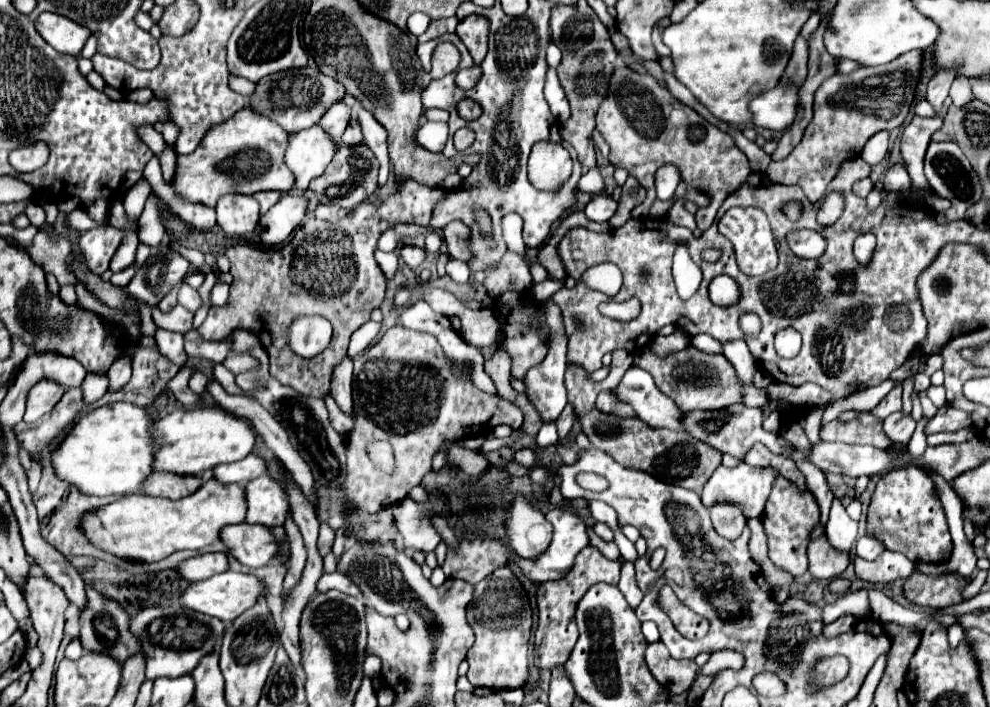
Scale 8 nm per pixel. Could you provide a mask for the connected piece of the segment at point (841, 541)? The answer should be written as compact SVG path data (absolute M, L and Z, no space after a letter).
M836 497L832 501L830 507L830 519L826 523L826 535L830 539L830 543L836 549L848 551L850 545L856 541L856 533L858 533L858 523L852 521L842 505L842 501Z

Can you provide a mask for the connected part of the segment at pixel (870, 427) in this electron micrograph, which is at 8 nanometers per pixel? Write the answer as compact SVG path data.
M860 413L856 421L838 423L830 421L820 429L822 441L840 441L848 445L874 445L878 449L890 449L892 441L882 431L882 421L870 413Z

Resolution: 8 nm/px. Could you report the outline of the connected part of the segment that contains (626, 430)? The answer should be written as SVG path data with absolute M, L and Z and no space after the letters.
M620 349L612 352L612 362L610 372L606 379L601 382L594 382L588 379L588 371L576 363L568 363L566 367L566 389L568 389L568 401L574 405L576 415L580 417L582 431L588 433L590 443L604 451L610 453L620 465L646 471L650 475L662 475L660 479L684 489L700 491L716 467L722 461L722 453L716 451L710 445L704 445L696 441L692 435L686 435L684 431L670 431L664 427L650 427L642 423L638 417L622 419L616 415L606 415L596 411L595 402L600 390L613 390L620 383L626 370L633 365L633 356L627 351Z

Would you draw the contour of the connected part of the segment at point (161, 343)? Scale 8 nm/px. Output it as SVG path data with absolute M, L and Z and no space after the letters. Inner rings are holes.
M158 329L156 331L156 345L158 345L158 351L166 359L170 359L174 365L178 365L178 367L186 365L188 353L184 351L184 337L180 333Z

